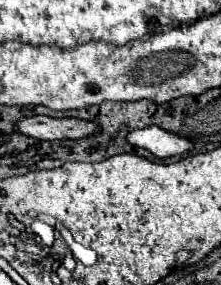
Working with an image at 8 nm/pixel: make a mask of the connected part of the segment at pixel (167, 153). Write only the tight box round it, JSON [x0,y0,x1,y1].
[128,126,194,158]

